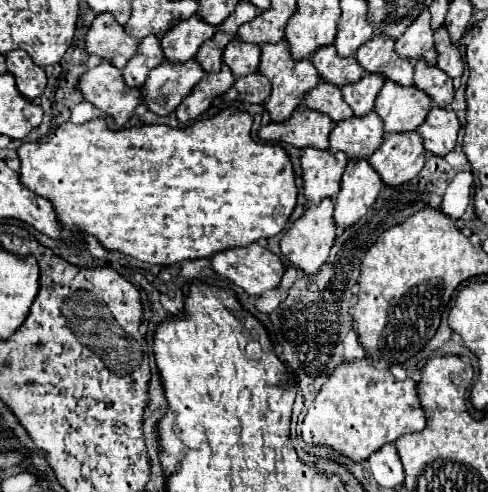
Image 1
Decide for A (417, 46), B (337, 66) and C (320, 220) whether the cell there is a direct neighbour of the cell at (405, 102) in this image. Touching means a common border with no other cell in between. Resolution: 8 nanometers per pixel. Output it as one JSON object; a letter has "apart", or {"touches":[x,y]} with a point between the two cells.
{"A":"apart","B":"apart","C":"apart"}

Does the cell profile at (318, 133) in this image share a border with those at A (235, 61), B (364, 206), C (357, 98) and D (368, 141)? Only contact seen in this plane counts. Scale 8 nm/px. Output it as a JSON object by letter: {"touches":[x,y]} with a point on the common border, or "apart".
{"A":"apart","B":"apart","C":"apart","D":{"touches":[328,136]}}

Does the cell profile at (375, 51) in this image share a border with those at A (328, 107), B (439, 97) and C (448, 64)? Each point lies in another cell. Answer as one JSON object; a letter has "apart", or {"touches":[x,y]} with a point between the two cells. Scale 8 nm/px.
{"A":"apart","B":{"touches":[413,73]},"C":"apart"}

